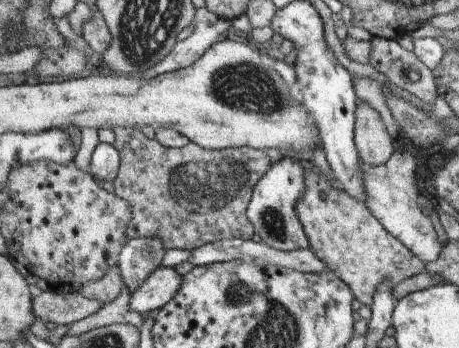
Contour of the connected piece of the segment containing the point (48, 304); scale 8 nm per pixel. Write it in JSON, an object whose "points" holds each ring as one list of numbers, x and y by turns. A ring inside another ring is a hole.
{"points":[[35,292,33,314,39,321,56,323,64,328,97,313,102,303,98,300,86,299,79,292]]}

